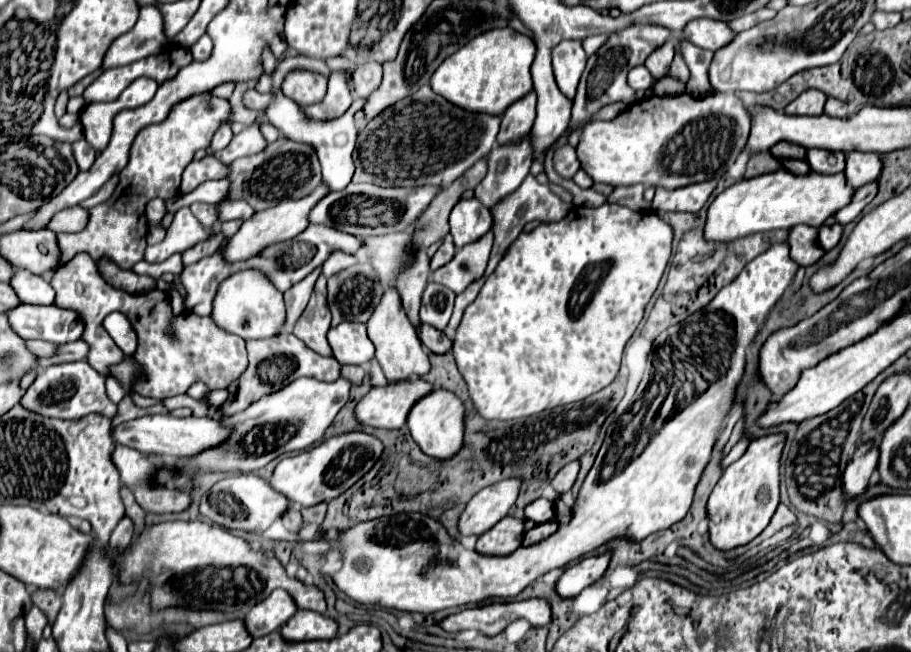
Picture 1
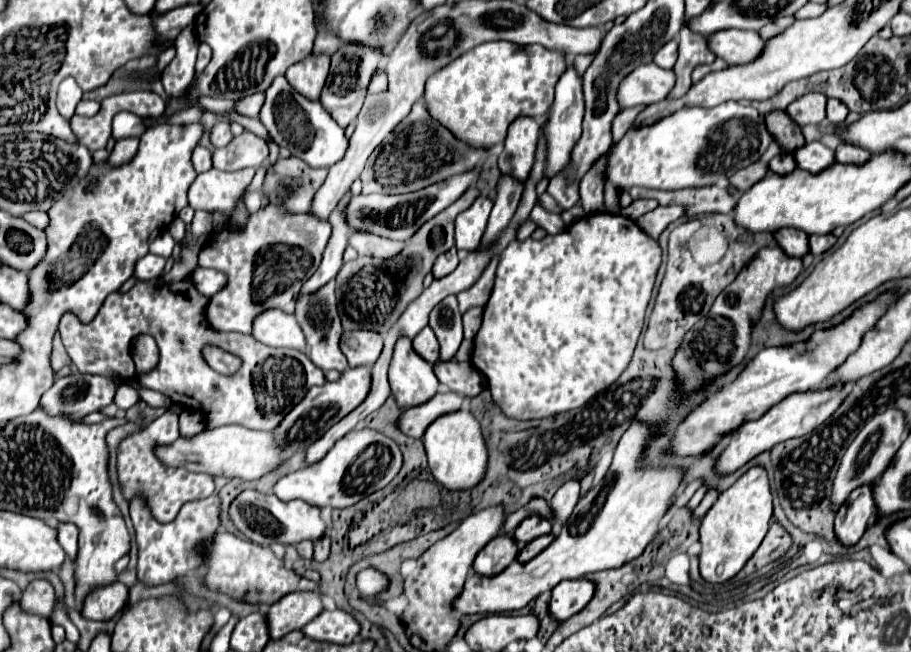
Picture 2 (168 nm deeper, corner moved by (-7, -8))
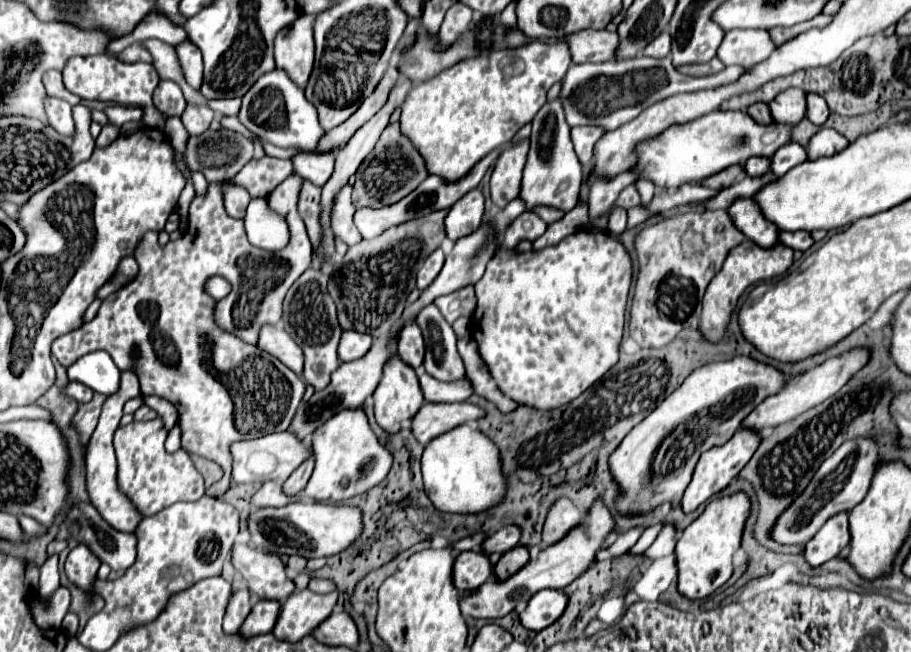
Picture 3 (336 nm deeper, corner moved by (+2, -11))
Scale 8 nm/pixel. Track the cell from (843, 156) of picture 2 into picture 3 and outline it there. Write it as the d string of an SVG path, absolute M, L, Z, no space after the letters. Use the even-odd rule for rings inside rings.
M821 129L807 145L807 153L809 159L819 159L819 157L829 157L829 155L837 155L843 151L843 147L847 147L849 141L839 135L835 129Z

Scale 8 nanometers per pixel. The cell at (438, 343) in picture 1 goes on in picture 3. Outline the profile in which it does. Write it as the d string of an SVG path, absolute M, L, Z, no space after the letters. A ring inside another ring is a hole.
M409 323L403 327L403 331L399 335L399 351L397 353L413 369L417 369L423 363L425 345L423 345L421 329L415 323Z

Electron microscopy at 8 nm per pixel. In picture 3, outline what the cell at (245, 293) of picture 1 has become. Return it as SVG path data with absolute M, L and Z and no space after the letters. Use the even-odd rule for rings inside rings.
M275 325L261 327L257 347L275 355L281 363L285 363L297 375L301 375L301 371L303 371L303 351L281 327L275 327Z

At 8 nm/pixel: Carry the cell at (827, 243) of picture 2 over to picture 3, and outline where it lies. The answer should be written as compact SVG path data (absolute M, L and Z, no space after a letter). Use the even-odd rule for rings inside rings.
M781 231L781 243L791 247L791 249L799 249L799 251L807 251L815 241L811 237L811 233L807 231L795 231L795 233L787 233L787 231Z

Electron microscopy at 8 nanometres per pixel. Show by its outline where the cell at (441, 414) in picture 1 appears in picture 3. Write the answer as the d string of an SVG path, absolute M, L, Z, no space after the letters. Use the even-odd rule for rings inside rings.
M469 425L453 427L431 439L421 457L421 469L425 493L433 505L445 513L479 513L499 503L505 495L505 481L495 443Z

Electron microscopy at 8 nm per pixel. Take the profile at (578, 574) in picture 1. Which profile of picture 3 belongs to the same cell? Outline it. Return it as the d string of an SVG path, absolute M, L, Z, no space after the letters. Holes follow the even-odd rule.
M543 589L531 597L529 607L521 613L521 623L527 629L543 631L563 615L567 603L569 597L563 591Z

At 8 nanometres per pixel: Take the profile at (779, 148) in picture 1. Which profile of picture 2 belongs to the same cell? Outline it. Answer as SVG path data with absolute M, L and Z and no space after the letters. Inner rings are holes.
M780 110L768 112L766 126L772 132L772 136L776 138L776 142L782 144L784 152L794 152L796 148L800 148L804 144L800 126L786 112L780 112Z

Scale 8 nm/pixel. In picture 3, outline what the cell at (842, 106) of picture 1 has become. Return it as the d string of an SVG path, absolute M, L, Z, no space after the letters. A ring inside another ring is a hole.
M817 93L807 95L807 117L815 125L823 125L829 119L829 107L821 95Z

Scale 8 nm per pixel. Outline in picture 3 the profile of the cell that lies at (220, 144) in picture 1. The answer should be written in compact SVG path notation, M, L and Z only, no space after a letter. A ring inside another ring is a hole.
M187 105L185 113L181 115L181 121L189 135L203 135L209 131L211 121L213 121L213 111L209 107L197 107L197 105Z

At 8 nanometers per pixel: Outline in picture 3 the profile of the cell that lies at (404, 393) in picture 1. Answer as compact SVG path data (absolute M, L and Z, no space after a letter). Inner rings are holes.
M425 403L421 411L411 419L411 431L421 445L461 423L477 421L483 417L483 409L473 403Z

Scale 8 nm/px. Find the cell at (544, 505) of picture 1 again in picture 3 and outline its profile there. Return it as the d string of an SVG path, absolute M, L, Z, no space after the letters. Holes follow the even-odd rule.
M505 525L501 531L497 531L485 539L483 551L485 553L507 553L509 549L519 545L519 539L521 539L521 527Z

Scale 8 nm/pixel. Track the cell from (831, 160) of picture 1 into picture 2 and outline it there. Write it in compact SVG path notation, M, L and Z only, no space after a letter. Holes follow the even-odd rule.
M814 140L814 142L806 142L804 146L800 146L798 150L794 150L794 162L796 168L808 170L808 172L822 172L824 168L828 168L830 164L834 164L834 152L830 148L826 148L822 142Z

